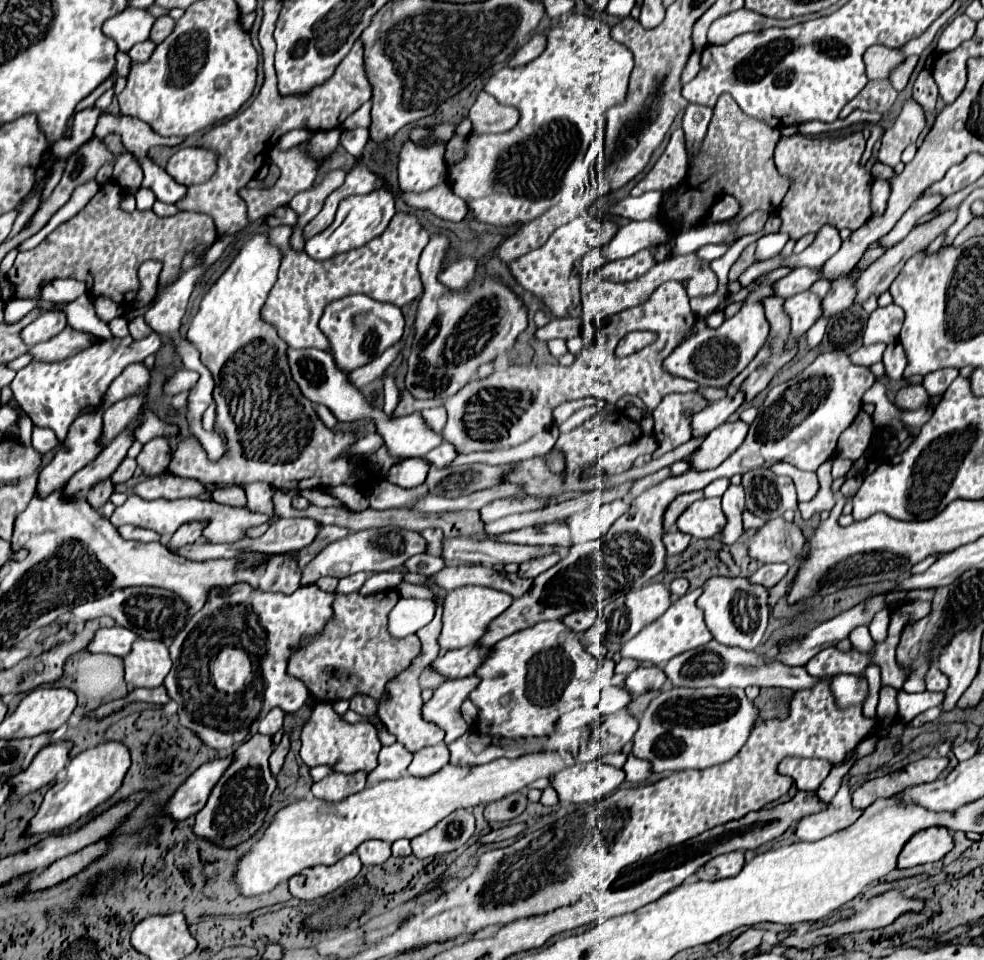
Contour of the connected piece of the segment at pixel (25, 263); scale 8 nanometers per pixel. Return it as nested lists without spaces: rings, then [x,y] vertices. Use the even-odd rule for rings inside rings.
[[[109,180],[81,212],[55,228],[37,248],[17,254],[7,274],[9,282],[17,288],[17,298],[39,298],[43,284],[55,278],[77,278],[87,284],[89,296],[105,294],[119,306],[127,306],[139,288],[137,268],[141,262],[161,260],[165,284],[177,278],[187,250],[215,242],[217,230],[207,214],[179,212],[169,218],[159,218],[151,210],[123,212],[119,208],[121,192],[123,188],[115,180]]]

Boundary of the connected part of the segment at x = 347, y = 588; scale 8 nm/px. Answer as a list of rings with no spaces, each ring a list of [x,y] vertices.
[[[361,572],[361,574],[353,574],[353,576],[347,576],[347,578],[341,578],[339,580],[339,586],[337,586],[337,592],[343,592],[343,594],[349,594],[349,592],[357,592],[363,582],[367,580],[367,574]]]

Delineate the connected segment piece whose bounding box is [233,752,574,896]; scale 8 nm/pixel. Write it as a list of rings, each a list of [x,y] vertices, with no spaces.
[[[557,752],[521,756],[521,760],[493,760],[477,768],[453,768],[447,764],[441,772],[427,776],[425,780],[417,780],[415,776],[383,780],[371,788],[351,794],[339,804],[319,798],[299,800],[275,814],[263,838],[245,858],[239,860],[233,880],[245,896],[271,892],[279,882],[289,880],[305,868],[319,864],[333,866],[343,856],[355,852],[365,840],[385,840],[389,844],[401,838],[411,840],[433,828],[433,824],[441,822],[449,816],[449,812],[491,804],[507,794],[523,790],[537,778],[553,778],[557,770],[569,764],[574,764],[574,757]]]

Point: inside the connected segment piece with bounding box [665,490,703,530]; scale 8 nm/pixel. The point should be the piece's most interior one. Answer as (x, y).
(678, 506)

